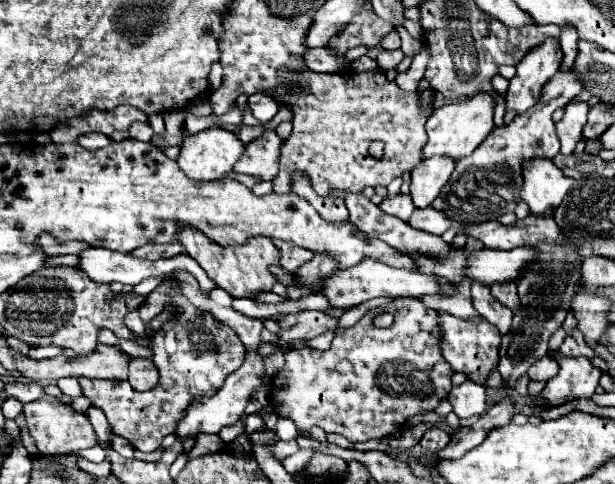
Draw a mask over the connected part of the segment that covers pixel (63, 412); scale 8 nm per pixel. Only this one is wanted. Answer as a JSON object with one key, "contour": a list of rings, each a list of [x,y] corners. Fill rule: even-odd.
{"contour":[[[43,396],[41,400],[25,404],[25,420],[27,420],[31,436],[35,438],[39,452],[53,454],[53,456],[75,454],[79,450],[85,450],[97,444],[97,436],[91,428],[89,418],[81,412],[75,412],[69,404],[61,404],[55,396]]]}

